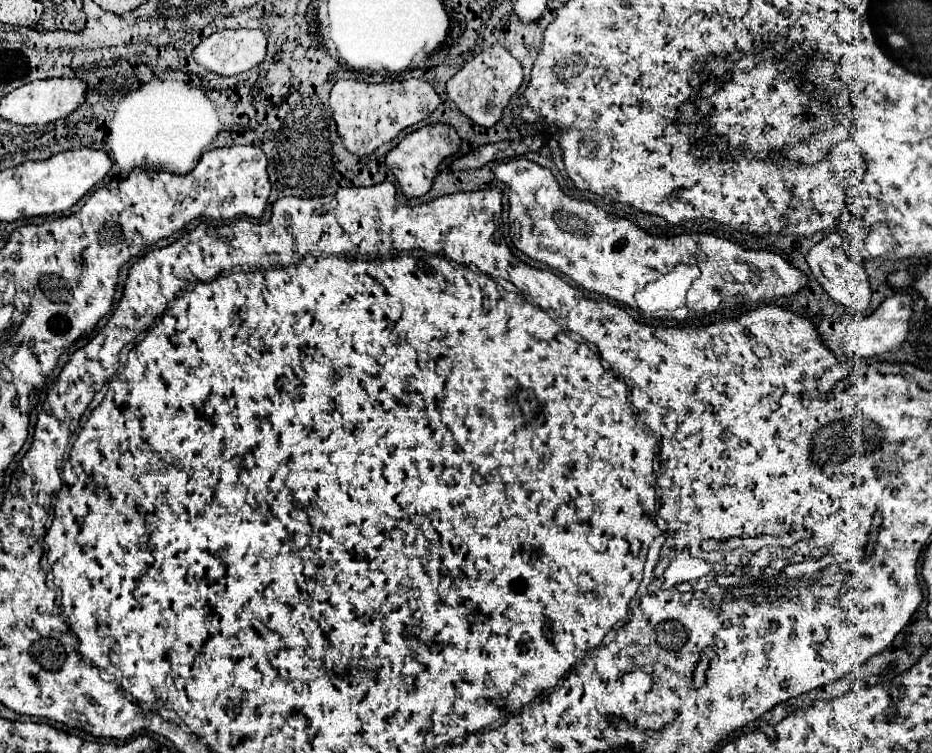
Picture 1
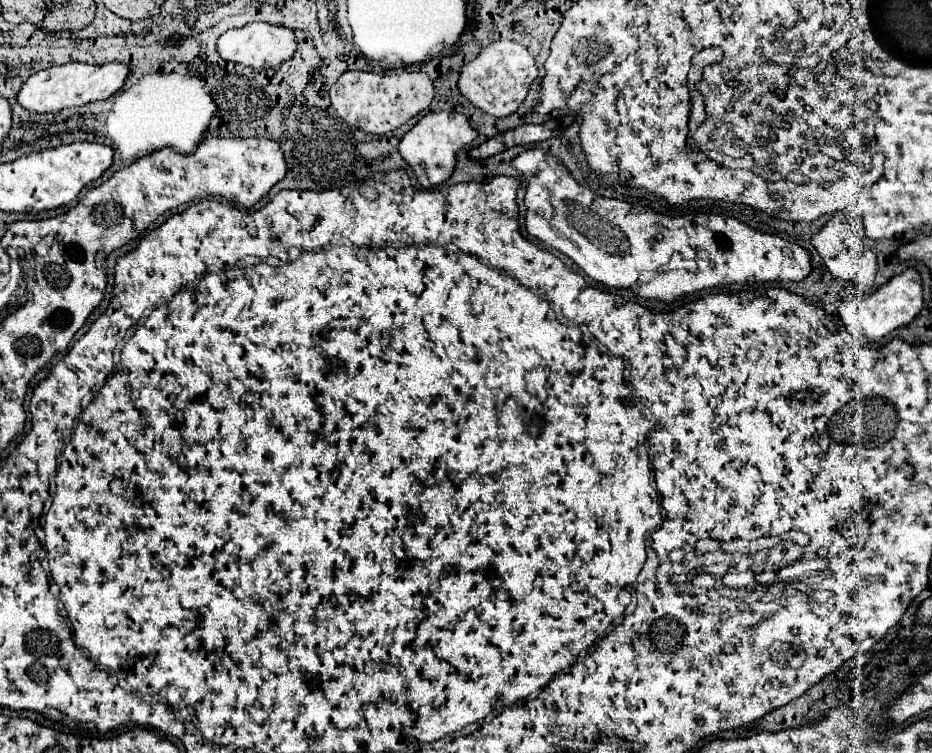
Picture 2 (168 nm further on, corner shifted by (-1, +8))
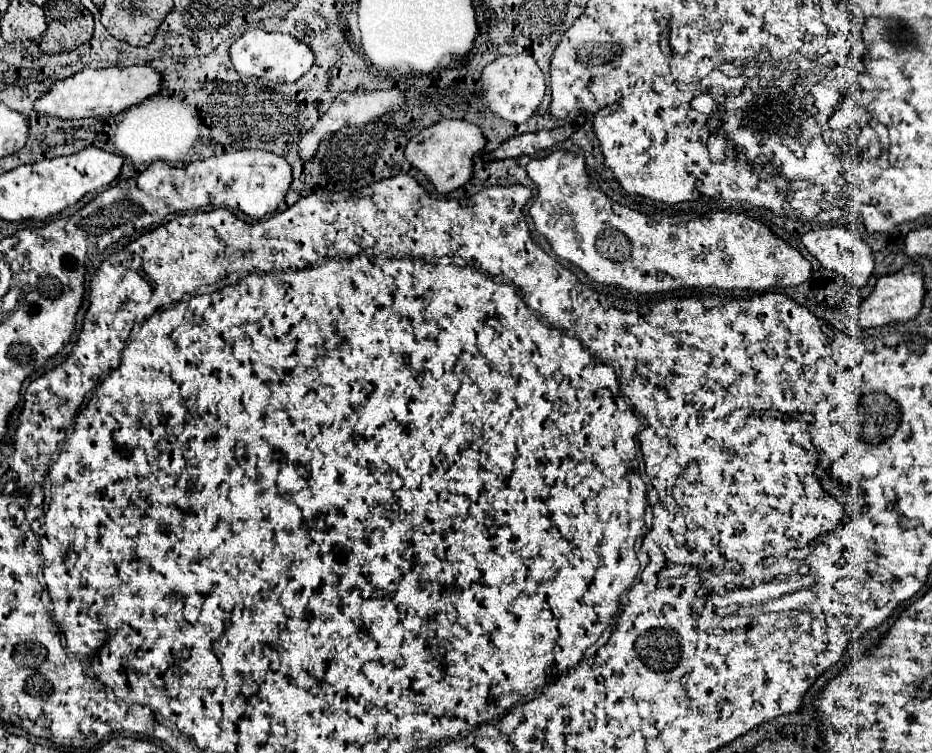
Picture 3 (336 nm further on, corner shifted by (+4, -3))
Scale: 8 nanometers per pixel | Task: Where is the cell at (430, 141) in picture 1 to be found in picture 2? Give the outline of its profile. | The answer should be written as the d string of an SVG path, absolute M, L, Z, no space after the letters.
M428 113L422 117L398 143L402 159L412 167L418 183L424 189L444 183L454 169L456 151L476 139L476 131L468 125L466 117L460 113Z

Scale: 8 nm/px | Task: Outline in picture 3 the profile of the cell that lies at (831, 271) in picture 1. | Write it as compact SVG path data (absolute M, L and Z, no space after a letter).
M851 222L847 226L829 226L829 228L811 230L811 232L803 234L801 242L809 250L809 254L815 256L821 262L823 268L845 276L847 284L851 284L855 288L863 288L867 284L867 280L869 280L869 276L873 272L875 260L873 260L873 252L869 248L869 244L857 232L857 224L855 222Z

